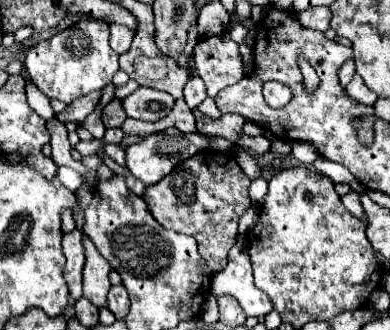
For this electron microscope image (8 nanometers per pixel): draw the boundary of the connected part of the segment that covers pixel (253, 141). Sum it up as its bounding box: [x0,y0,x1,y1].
[238,134,270,154]

